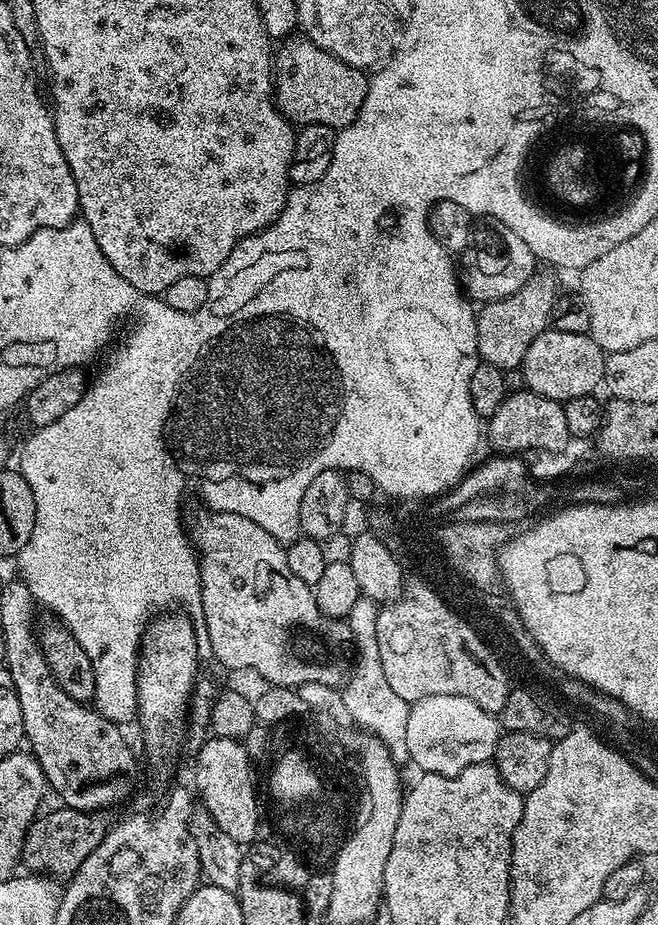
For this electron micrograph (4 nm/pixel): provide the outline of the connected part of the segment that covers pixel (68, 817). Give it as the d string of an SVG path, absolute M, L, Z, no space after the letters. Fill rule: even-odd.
M59 806L60 808L41 813L31 826L27 829L24 836L23 850L21 852L21 863L34 874L51 876L54 874L61 880L71 879L78 866L90 856L105 834L111 828L112 818L104 810L85 810Z

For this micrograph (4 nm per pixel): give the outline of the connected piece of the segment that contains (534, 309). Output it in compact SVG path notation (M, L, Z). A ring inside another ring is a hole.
M537 274L526 282L526 286L522 286L522 290L514 290L514 294L501 300L487 301L479 309L476 318L481 361L501 370L521 367L526 358L526 350L530 350L530 342L534 342L538 334L548 331L557 299L555 278Z

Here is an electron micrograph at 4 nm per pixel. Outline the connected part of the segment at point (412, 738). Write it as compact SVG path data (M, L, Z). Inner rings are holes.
M438 694L417 700L408 709L406 751L408 751L408 760L416 763L421 773L433 772L443 776L453 776L466 770L466 766L491 761L495 757L496 743L500 741L501 735L499 719L493 713L482 710L478 702L470 702L470 698L462 698L454 694Z

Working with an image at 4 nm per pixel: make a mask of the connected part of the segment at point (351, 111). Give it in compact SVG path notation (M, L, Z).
M303 34L281 41L274 52L274 95L277 109L296 126L321 124L337 130L358 118L366 98L369 77L361 69L334 58Z

